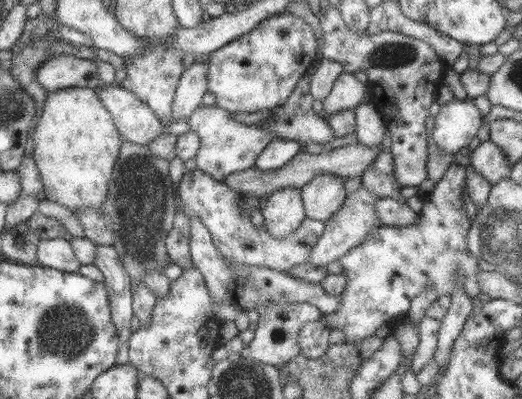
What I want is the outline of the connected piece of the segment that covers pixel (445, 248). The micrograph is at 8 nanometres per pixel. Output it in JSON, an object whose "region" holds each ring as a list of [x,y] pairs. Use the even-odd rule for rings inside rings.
{"region":[[[451,162],[444,176],[434,183],[433,190],[425,196],[415,225],[381,225],[340,259],[342,274],[347,280],[341,295],[343,303],[337,311],[325,313],[325,321],[330,329],[343,332],[346,344],[356,347],[358,341],[369,339],[377,327],[386,325],[387,319],[405,315],[410,301],[426,287],[432,287],[438,297],[449,297],[454,287],[454,273],[460,275],[460,287],[467,297],[475,300],[479,295],[479,269],[466,248],[470,220],[459,200],[465,178],[465,168]]]}

